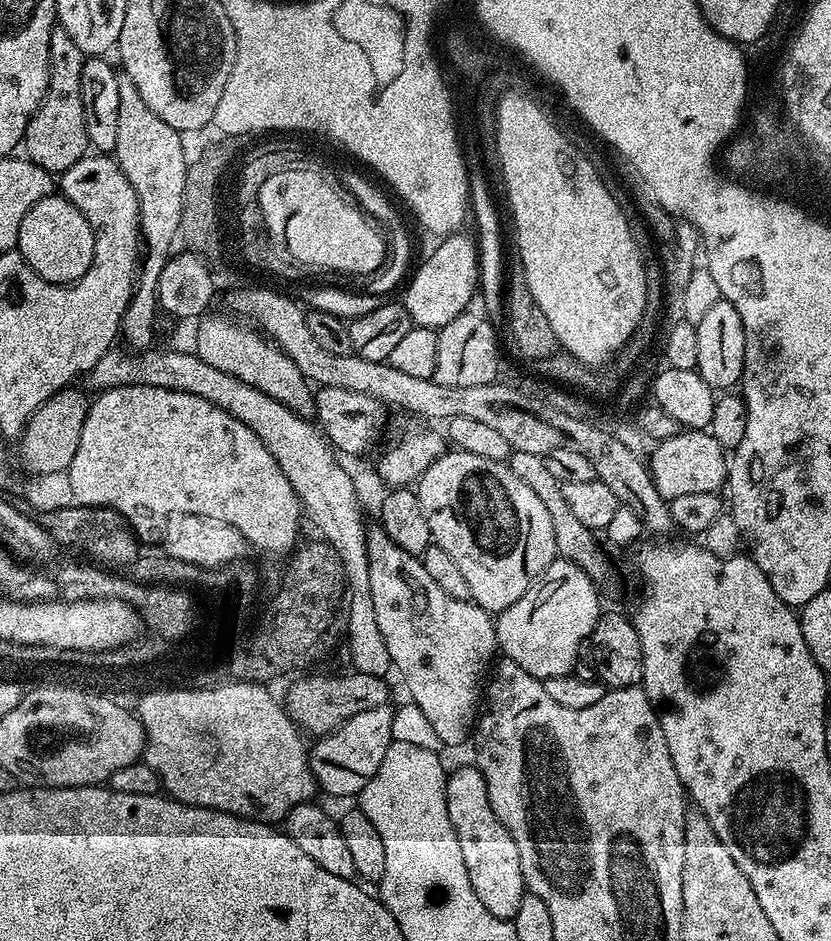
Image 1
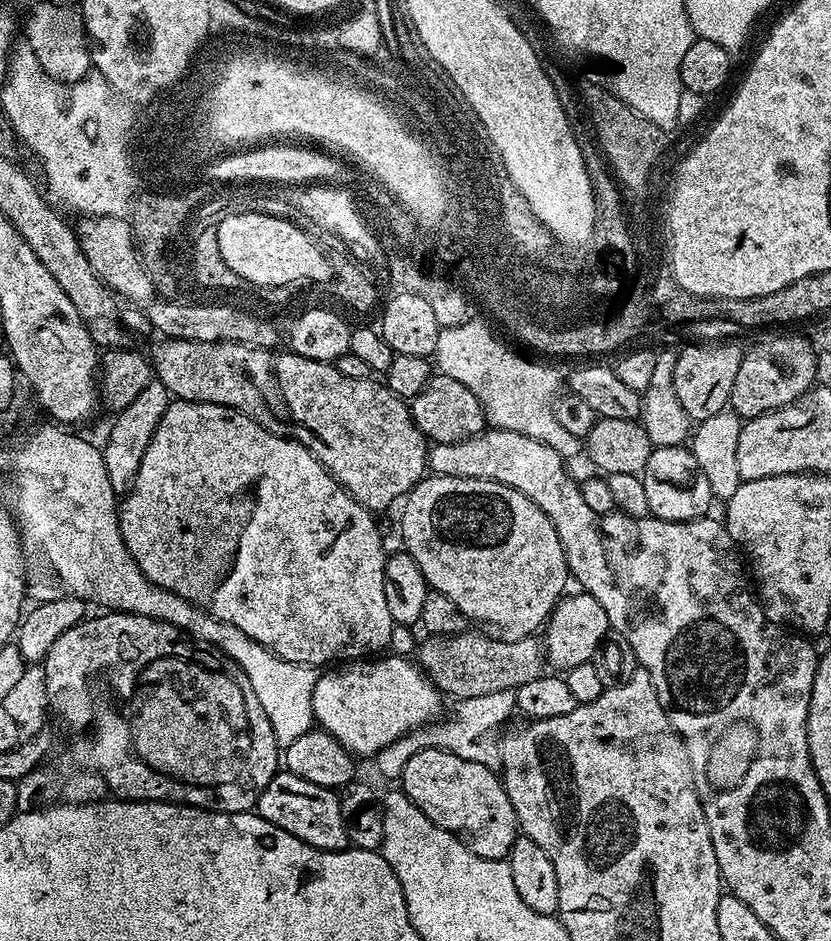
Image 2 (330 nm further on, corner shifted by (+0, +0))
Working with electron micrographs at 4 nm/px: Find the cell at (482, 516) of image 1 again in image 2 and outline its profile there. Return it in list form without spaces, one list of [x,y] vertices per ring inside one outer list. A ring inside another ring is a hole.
[[[428,474],[408,491],[402,501],[402,507],[404,509],[400,512],[400,536],[404,539],[403,551],[412,555],[414,562],[418,562],[418,570],[422,570],[424,580],[431,591],[446,594],[446,598],[450,598],[450,602],[454,602],[454,606],[458,606],[458,610],[462,610],[462,614],[469,622],[495,640],[518,642],[518,638],[536,636],[543,629],[556,608],[556,604],[565,595],[564,587],[570,584],[570,573],[566,554],[562,550],[562,542],[558,542],[558,530],[554,530],[550,518],[546,518],[546,514],[542,514],[542,510],[538,510],[538,506],[534,506],[534,502],[530,498],[526,498],[526,494],[522,494],[510,486],[502,486],[493,480],[450,478],[449,476]]]

